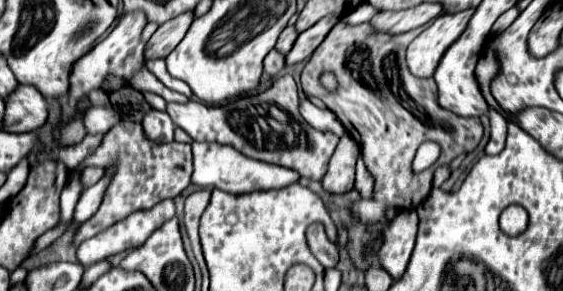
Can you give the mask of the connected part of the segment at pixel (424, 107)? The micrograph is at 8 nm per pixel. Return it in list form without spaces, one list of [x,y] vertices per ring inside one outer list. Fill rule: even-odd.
[[[338,21],[320,47],[306,63],[300,85],[308,97],[318,97],[340,121],[348,121],[350,135],[360,143],[366,169],[376,179],[370,199],[358,199],[348,205],[348,213],[360,223],[378,223],[388,209],[416,209],[432,189],[432,175],[438,167],[450,163],[462,153],[470,153],[482,139],[482,123],[478,117],[460,117],[438,105],[434,79],[422,79],[410,73],[406,65],[406,47],[416,37],[416,29],[404,35],[376,31],[370,23],[344,25]],[[320,71],[332,73],[338,87],[326,89],[320,83]],[[424,141],[436,141],[442,147],[438,161],[414,175],[410,163],[416,149]]]

